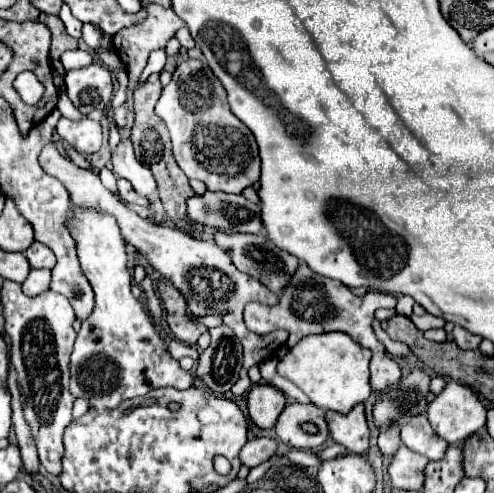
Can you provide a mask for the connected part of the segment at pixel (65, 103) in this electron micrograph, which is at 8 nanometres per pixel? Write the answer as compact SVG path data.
M65 94L59 96L57 108L59 108L59 112L61 112L65 118L71 118L71 120L79 120L79 118L81 118L81 112L75 110L75 106L71 104L71 100L69 100Z

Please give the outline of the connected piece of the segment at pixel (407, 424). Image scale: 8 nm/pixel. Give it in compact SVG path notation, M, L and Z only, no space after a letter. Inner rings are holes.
M417 414L401 422L401 440L409 450L427 456L429 460L441 460L449 446L431 430L425 414Z

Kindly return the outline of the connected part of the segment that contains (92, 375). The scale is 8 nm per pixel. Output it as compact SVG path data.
M73 206L65 226L71 230L81 270L95 292L95 310L81 324L71 354L71 392L77 398L87 398L91 408L103 412L119 406L127 398L145 396L153 388L173 386L185 390L191 386L191 374L181 370L177 360L169 356L167 342L157 336L149 314L131 294L125 240L117 220L103 210Z

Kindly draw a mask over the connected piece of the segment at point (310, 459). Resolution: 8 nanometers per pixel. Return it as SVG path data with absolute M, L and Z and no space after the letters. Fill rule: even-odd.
M292 449L286 457L297 466L319 466L319 460L312 451Z

